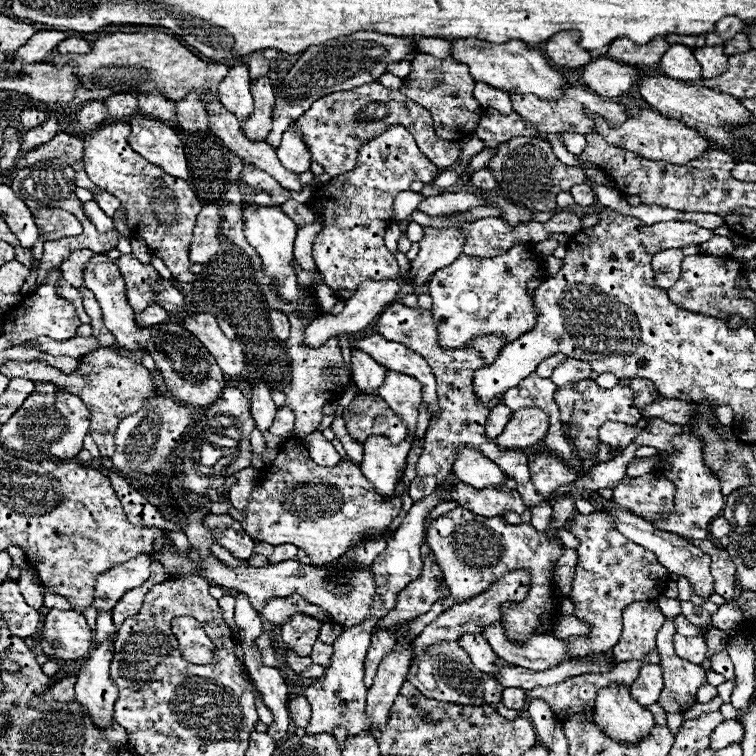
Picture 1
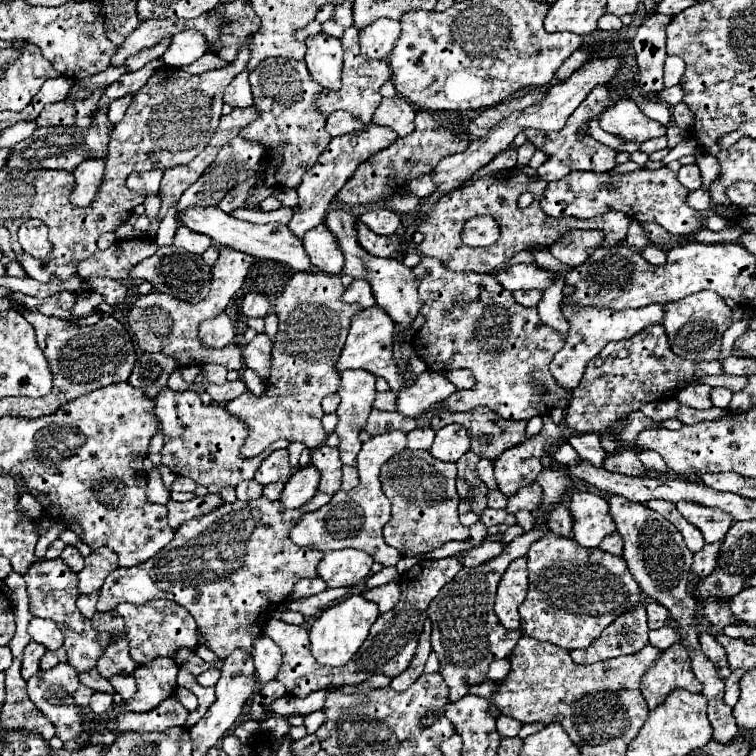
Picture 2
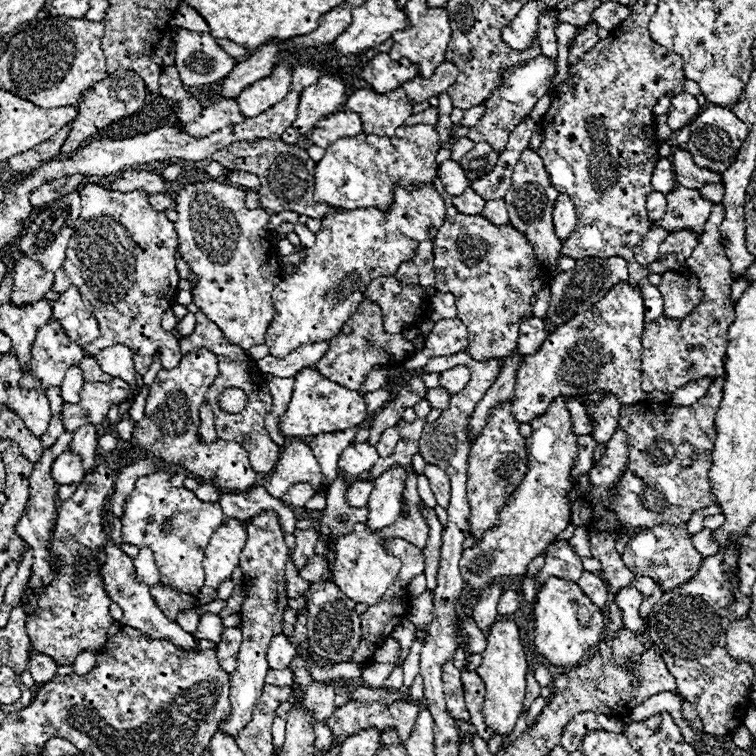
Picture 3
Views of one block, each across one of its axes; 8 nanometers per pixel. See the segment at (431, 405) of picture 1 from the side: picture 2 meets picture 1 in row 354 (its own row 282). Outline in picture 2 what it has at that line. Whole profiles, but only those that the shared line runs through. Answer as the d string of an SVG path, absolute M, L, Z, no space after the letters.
M330 208L324 224L330 226L332 234L338 238L338 244L344 252L344 258L346 258L344 274L350 274L352 278L368 280L374 290L378 306L382 306L390 314L390 318L400 326L400 330L406 332L422 308L422 300L418 298L418 278L414 276L412 268L404 266L396 258L374 258L372 254L366 254L366 250L362 250L362 246L358 246L358 242L356 242L356 220L348 210Z

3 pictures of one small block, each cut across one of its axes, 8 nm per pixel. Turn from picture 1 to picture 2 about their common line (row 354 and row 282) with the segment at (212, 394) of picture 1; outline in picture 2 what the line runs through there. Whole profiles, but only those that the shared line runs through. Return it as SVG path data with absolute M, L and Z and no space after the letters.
M162 246L154 252L154 256L142 260L140 264L136 264L132 268L130 274L132 280L142 282L148 280L152 282L154 290L176 296L180 300L186 302L200 302L206 298L206 294L210 292L210 282L212 282L212 266L208 266L200 254L190 254L184 248L176 248L176 246Z

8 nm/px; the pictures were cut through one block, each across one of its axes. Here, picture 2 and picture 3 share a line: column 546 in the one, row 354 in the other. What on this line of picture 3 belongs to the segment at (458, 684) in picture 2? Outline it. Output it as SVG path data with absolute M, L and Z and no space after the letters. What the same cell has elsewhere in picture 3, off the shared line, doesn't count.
M530 316L530 318L524 318L520 322L520 330L518 330L518 352L520 354L526 354L526 356L532 356L540 346L542 346L542 340L546 340L546 330L544 330L544 322L542 318L536 318L536 316Z

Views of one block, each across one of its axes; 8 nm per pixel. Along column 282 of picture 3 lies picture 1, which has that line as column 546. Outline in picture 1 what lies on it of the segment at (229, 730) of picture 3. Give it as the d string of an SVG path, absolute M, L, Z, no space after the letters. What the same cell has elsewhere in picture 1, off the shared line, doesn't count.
M458 506L428 524L426 544L436 554L436 560L444 572L444 580L450 588L450 596L454 596L458 602L480 596L482 592L486 592L486 588L490 588L490 584L494 584L494 580L498 580L498 576L510 570L530 570L532 588L526 600L520 604L506 604L502 608L502 624L506 632L510 632L510 636L514 636L516 640L538 634L536 626L540 616L544 612L552 612L558 602L552 584L552 560L558 560L562 556L564 546L558 538L556 542L550 542L546 532L536 532L530 524L506 524L502 518L474 516L466 508Z

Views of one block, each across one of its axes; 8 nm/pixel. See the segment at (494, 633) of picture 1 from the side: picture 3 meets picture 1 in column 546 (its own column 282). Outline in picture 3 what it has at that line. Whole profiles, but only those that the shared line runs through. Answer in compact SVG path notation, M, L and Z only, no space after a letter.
M284 634L274 636L274 640L270 642L270 648L266 652L268 668L272 668L272 670L288 668L290 660L294 658L294 654L296 654L296 648L290 644L290 640Z

